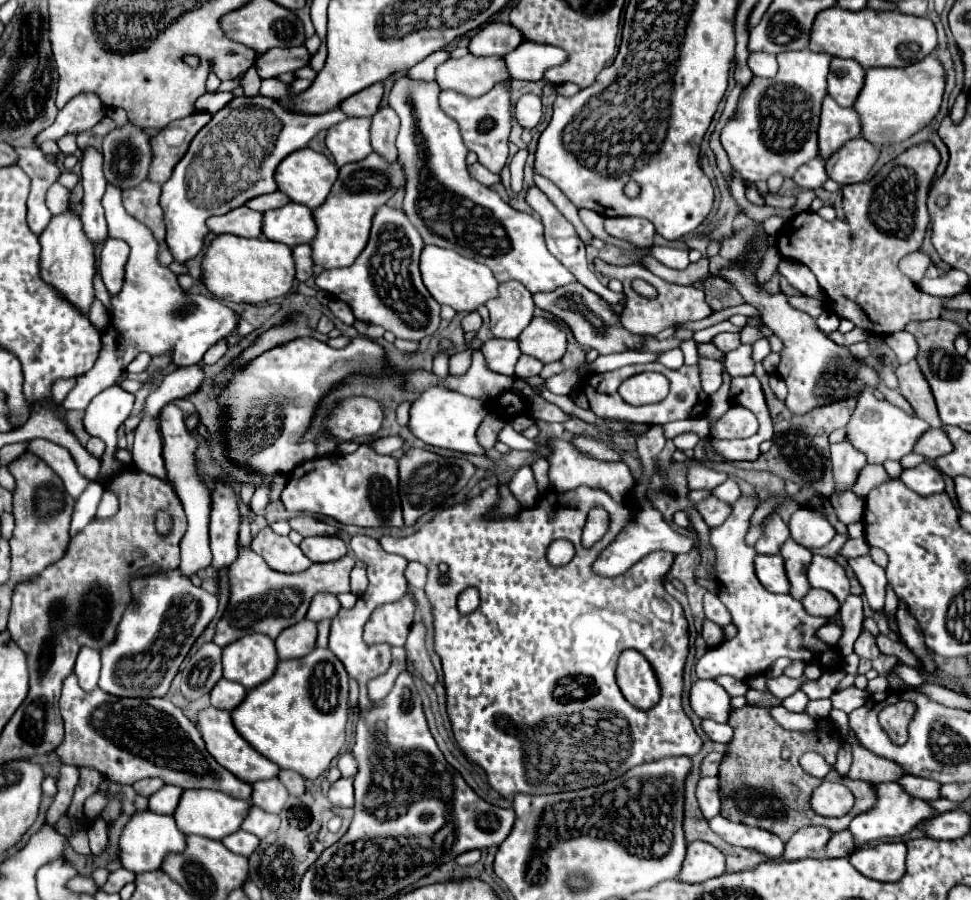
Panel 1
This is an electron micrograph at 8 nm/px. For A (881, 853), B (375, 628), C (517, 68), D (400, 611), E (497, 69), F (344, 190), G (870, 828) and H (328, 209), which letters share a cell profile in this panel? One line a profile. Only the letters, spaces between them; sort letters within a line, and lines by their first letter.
A
B D
C
E
F H
G

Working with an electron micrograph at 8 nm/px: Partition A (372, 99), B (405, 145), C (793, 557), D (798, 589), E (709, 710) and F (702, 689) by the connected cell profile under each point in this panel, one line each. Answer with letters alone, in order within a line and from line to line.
A
B
C D
E F

